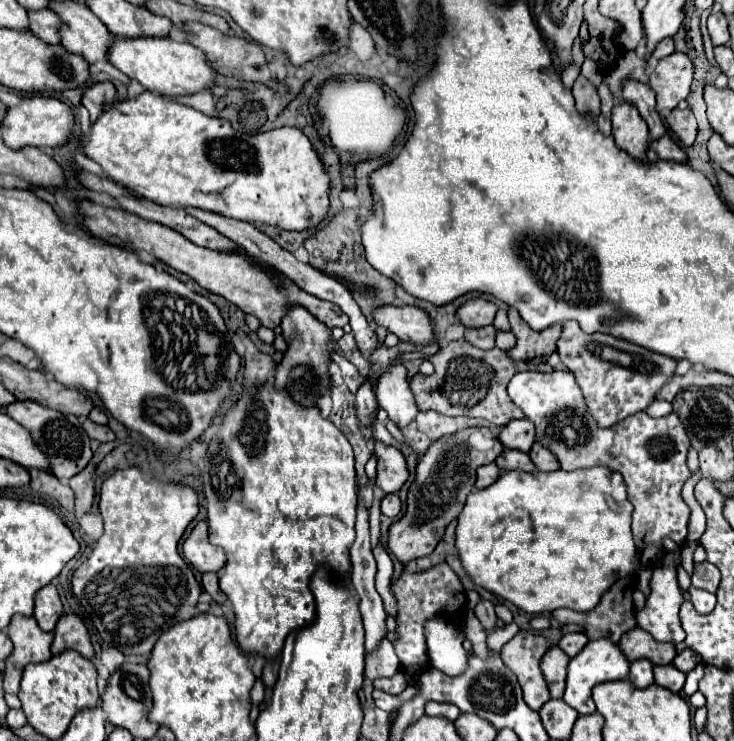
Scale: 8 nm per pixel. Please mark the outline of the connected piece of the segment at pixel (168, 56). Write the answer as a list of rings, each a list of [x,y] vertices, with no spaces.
[[[112,36],[108,48],[108,62],[126,74],[132,80],[138,80],[146,90],[162,96],[182,96],[182,94],[196,94],[208,90],[214,84],[216,72],[204,62],[204,54],[196,50],[196,46],[188,42],[176,42],[172,38],[124,38]]]

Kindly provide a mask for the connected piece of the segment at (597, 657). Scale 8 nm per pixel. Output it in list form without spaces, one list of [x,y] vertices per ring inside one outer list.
[[[598,638],[598,640],[590,640],[584,650],[574,656],[568,664],[568,678],[566,678],[566,692],[564,692],[564,702],[570,704],[574,710],[578,710],[580,714],[592,714],[596,712],[594,700],[592,700],[592,688],[600,682],[610,682],[610,680],[622,680],[628,678],[630,672],[630,662],[628,658],[622,654],[620,646],[610,642],[610,638]]]

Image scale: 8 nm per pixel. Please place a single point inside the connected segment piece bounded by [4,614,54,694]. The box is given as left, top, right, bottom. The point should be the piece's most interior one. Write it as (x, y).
(31, 644)

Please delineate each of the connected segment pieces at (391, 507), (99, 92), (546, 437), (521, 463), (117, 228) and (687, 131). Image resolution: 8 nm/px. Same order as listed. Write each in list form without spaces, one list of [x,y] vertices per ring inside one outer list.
[[[388,494],[382,500],[382,514],[384,516],[398,516],[400,510],[402,510],[402,502],[400,502],[398,494]]]
[[[108,80],[106,82],[96,82],[92,86],[86,86],[86,90],[82,92],[82,106],[88,108],[92,122],[100,116],[100,112],[102,112],[102,108],[106,104],[114,102],[114,94],[116,94],[116,88]]]
[[[568,370],[550,374],[518,372],[508,384],[508,394],[526,418],[536,424],[536,442],[548,446],[558,456],[562,470],[606,466],[624,476],[630,502],[634,504],[632,534],[640,550],[650,542],[662,544],[666,536],[676,544],[686,540],[690,508],[680,492],[690,474],[686,466],[690,438],[674,412],[662,418],[650,418],[646,412],[640,412],[602,430],[588,418],[582,390]]]
[[[504,450],[504,454],[500,454],[500,458],[496,458],[496,464],[504,472],[506,470],[524,470],[524,472],[536,470],[530,456],[526,452],[520,452],[520,450]]]
[[[90,200],[78,202],[78,214],[82,218],[82,226],[86,230],[90,230],[96,238],[100,238],[108,244],[114,244],[114,246],[122,244],[122,246],[132,248],[132,250],[154,252],[154,256],[158,260],[172,266],[174,270],[188,274],[192,280],[196,280],[208,292],[214,292],[214,294],[226,298],[228,302],[238,306],[244,314],[256,316],[264,328],[274,330],[276,326],[280,326],[280,318],[282,318],[288,304],[300,304],[300,306],[304,304],[306,310],[312,312],[330,330],[334,326],[342,328],[348,324],[348,316],[340,308],[332,306],[332,302],[310,296],[308,292],[300,290],[294,282],[290,282],[282,274],[278,274],[278,280],[276,280],[276,274],[264,274],[264,270],[256,270],[256,266],[248,266],[248,258],[244,258],[244,254],[236,256],[236,254],[222,254],[216,250],[200,248],[200,246],[188,242],[180,232],[168,230],[166,226],[160,226],[158,222],[148,222],[148,220],[142,220],[142,218],[128,214],[126,210],[108,208],[102,204],[94,204]]]
[[[674,108],[666,120],[668,120],[670,130],[678,136],[678,140],[682,144],[686,144],[686,146],[694,144],[698,128],[696,128],[696,118],[694,118],[690,108],[684,108],[684,110],[682,108]]]

